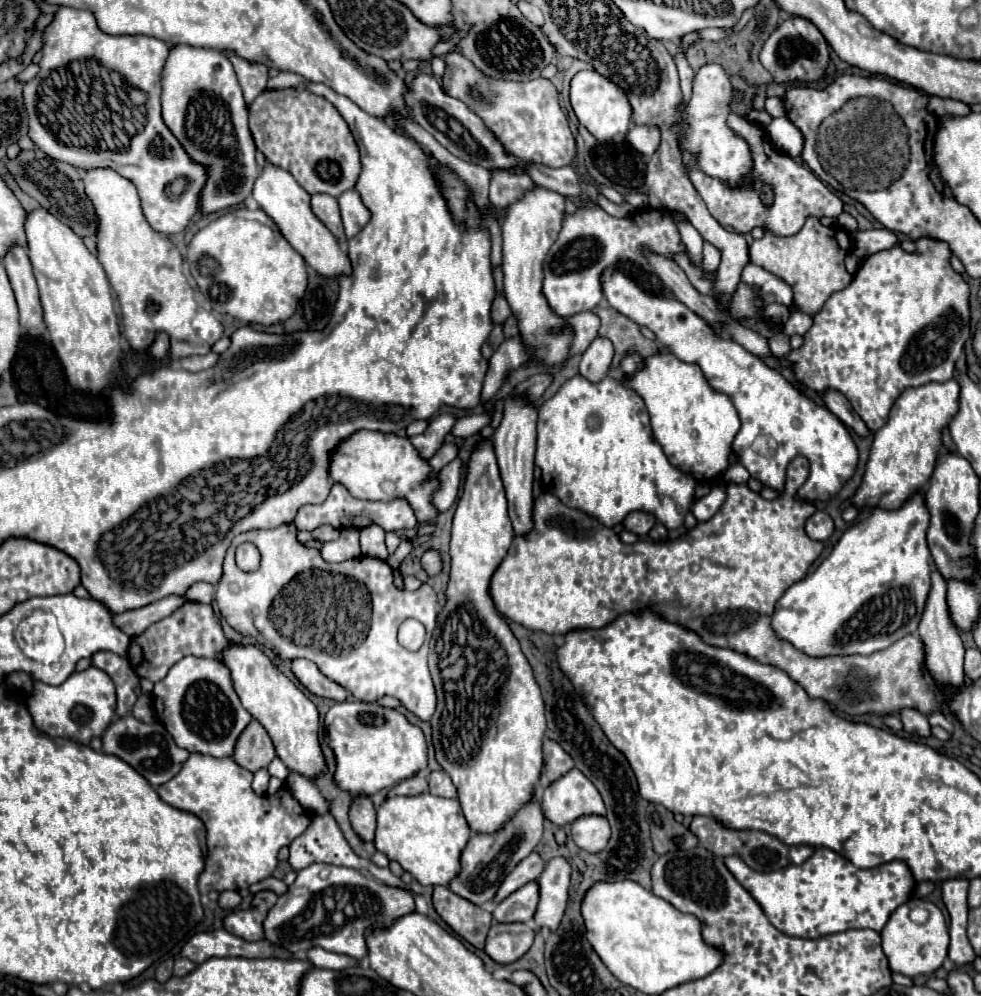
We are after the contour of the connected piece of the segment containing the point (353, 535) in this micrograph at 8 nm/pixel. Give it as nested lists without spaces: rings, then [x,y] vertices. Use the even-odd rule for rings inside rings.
[[[343,529],[341,537],[337,541],[321,545],[321,557],[327,563],[341,563],[341,561],[347,561],[347,559],[361,557],[359,531],[357,529]]]

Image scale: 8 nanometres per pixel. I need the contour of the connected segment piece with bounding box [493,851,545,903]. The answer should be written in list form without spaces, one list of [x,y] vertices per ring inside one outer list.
[[[533,851],[531,855],[527,855],[527,857],[507,875],[507,879],[505,879],[503,885],[499,887],[499,891],[497,891],[497,895],[495,895],[493,901],[495,901],[495,903],[501,903],[507,895],[511,895],[513,891],[517,891],[517,889],[523,887],[525,883],[529,883],[529,881],[533,881],[533,879],[539,879],[543,867],[545,867],[545,861],[541,859],[541,855],[539,855],[537,851]]]

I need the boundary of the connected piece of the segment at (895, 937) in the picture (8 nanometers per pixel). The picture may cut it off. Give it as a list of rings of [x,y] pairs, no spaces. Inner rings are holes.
[[[911,899],[907,903],[903,903],[901,907],[895,909],[895,913],[889,917],[889,923],[881,931],[881,947],[889,961],[891,971],[903,973],[907,977],[933,975],[948,956],[949,931],[941,909],[929,901],[919,901],[919,899]],[[915,907],[923,907],[929,911],[929,919],[925,923],[911,921],[909,913]]]

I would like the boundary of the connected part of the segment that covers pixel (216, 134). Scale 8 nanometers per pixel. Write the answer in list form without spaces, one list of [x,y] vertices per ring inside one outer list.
[[[175,45],[163,67],[163,121],[181,141],[185,151],[209,169],[201,195],[201,211],[215,213],[239,205],[251,195],[259,175],[255,143],[247,127],[247,105],[229,57],[215,49]]]

